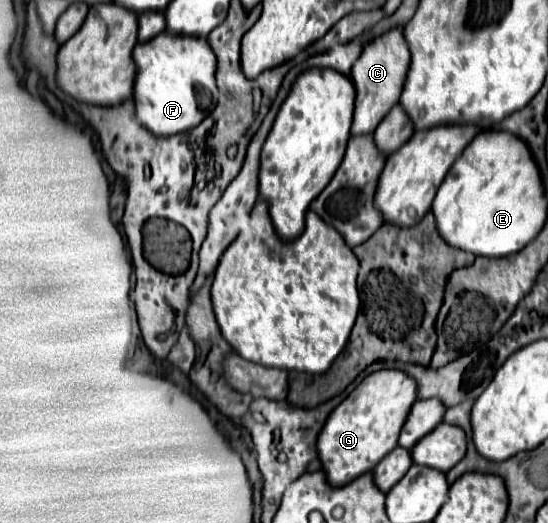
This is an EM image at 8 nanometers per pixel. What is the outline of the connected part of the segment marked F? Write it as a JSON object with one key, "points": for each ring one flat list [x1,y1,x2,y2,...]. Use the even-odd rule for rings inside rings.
{"points":[[161,32,153,40,137,44,133,50,133,60,137,64,137,118,155,136,171,136,195,128,213,112,219,98,219,88,215,84,217,58,209,48,207,38]]}

